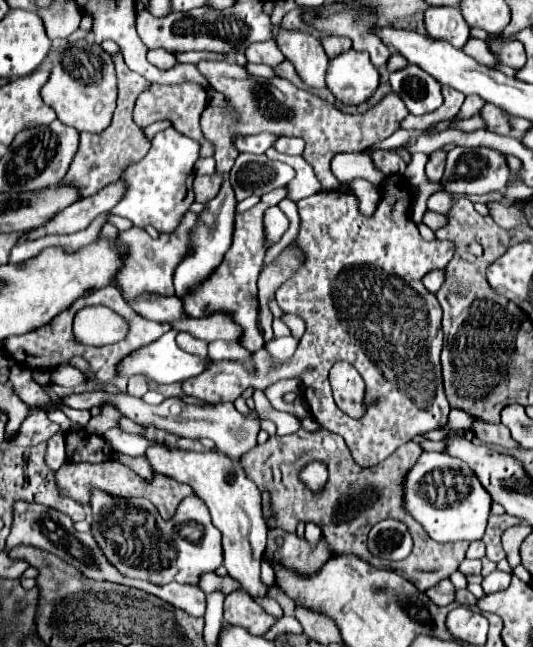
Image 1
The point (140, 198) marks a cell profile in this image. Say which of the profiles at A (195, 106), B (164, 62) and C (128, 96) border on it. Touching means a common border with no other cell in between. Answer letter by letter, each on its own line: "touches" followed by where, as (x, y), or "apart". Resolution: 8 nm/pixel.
A: touches (189, 137)
B: apart
C: touches (134, 161)

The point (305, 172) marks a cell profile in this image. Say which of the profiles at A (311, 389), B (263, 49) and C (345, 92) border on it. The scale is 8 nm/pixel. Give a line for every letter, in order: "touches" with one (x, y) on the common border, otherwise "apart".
A: touches (308, 196)
B: apart
C: apart

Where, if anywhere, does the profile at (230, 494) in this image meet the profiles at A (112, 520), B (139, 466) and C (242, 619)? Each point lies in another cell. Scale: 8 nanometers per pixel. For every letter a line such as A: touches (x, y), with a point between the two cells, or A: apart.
A: touches (212, 523)
B: touches (149, 462)
C: touches (247, 593)

